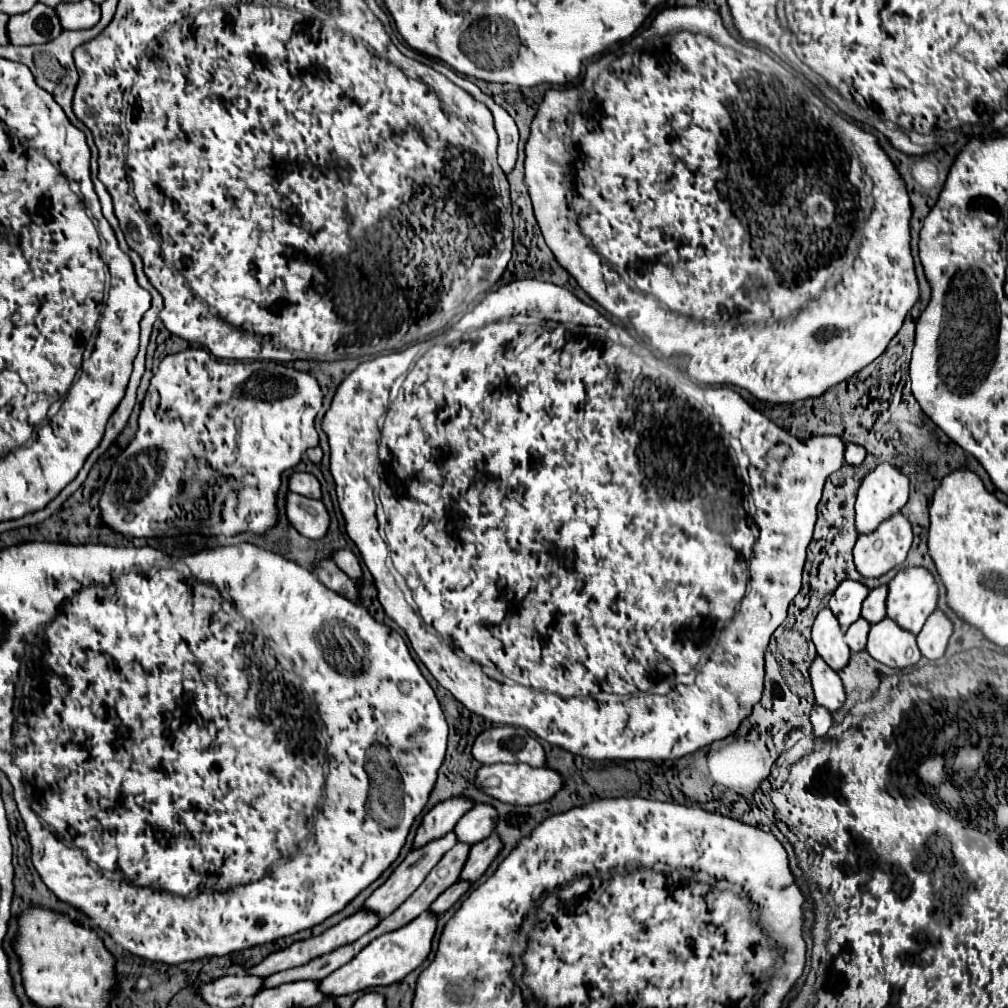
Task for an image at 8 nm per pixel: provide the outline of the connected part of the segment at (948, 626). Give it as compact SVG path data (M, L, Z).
M934 610L924 624L924 630L920 630L920 634L916 636L920 654L928 660L940 660L946 652L950 634L952 634L952 622L940 610Z

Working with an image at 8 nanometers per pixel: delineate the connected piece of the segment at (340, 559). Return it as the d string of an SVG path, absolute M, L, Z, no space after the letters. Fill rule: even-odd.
M348 548L334 550L334 552L330 554L330 558L332 558L332 562L338 564L338 568L340 568L342 572L346 572L352 580L358 580L358 578L362 576L360 560L358 560L358 556L356 556L352 550L348 550Z

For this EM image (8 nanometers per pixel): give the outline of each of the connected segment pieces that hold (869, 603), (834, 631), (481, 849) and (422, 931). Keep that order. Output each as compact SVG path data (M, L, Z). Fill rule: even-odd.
M886 586L874 588L866 602L862 604L862 612L860 616L870 622L870 624L878 624L882 618L886 618Z
M828 608L816 616L812 626L812 642L818 656L822 656L822 660L836 672L840 672L852 656L850 648L844 642L844 632Z
M488 836L486 840L474 844L470 848L470 854L468 854L468 860L466 860L466 866L462 868L462 874L460 874L460 882L470 882L474 884L484 872L486 868L490 866L490 862L494 860L494 856L500 852L502 844L498 842L498 836Z
M424 912L416 920L412 920L410 924L406 924L404 928L394 930L394 932L390 932L386 936L376 938L356 958L352 958L346 966L342 966L342 968L334 970L330 976L326 976L318 984L320 992L324 996L328 996L328 998L338 998L338 996L362 992L366 988L390 986L390 984L402 980L406 974L410 974L412 970L416 970L426 960L426 956L430 954L432 936L436 932L436 920L438 918L432 912Z

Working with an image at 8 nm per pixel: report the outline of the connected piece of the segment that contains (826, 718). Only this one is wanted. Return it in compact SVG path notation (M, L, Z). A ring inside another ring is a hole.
M816 706L810 712L810 724L812 724L812 736L822 738L822 736L826 736L828 728L832 726L832 714L826 708Z

